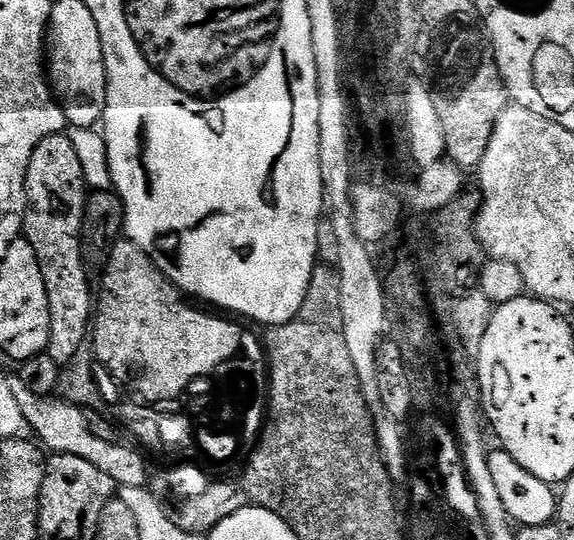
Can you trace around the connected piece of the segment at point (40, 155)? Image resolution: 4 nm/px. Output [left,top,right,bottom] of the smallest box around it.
[23,133,95,365]

